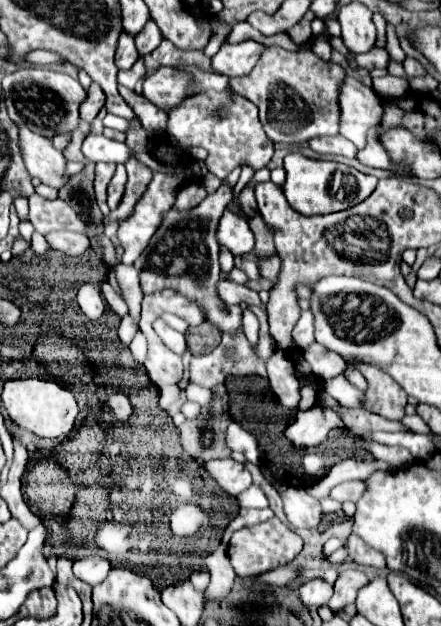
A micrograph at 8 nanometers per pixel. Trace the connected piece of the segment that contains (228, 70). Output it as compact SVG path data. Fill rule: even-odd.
M252 39L236 45L222 45L220 51L212 57L212 69L228 77L246 75L248 71L252 71L260 55L262 55L262 45Z

